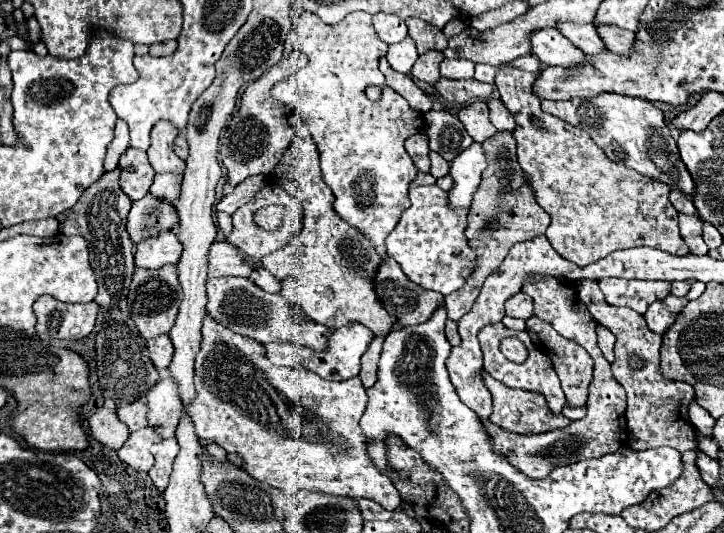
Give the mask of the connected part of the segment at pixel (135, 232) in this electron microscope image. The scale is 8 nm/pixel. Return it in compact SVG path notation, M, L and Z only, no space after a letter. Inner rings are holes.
M146 194L144 198L133 201L126 222L126 230L134 244L154 238L164 230L172 230L178 224L178 210L172 202Z

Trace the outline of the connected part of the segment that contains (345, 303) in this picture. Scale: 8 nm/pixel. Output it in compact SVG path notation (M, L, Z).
M300 117L296 119L299 121L294 140L274 169L271 180L284 186L290 194L296 194L302 202L306 210L304 228L290 244L264 256L262 266L280 280L280 294L290 304L300 306L312 320L330 328L362 324L376 336L388 336L396 320L394 314L382 308L378 294L374 292L374 276L382 256L362 232L350 228L350 224L334 212L334 194L322 180L318 148L310 136L308 124Z

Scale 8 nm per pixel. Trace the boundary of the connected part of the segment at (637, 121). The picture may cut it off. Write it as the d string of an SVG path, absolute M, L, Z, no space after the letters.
M600 94L594 102L542 102L542 110L580 130L586 130L610 160L624 162L624 166L660 180L670 188L678 188L688 196L694 194L694 182L680 160L676 140L668 132L662 110L658 110L652 102L620 94Z

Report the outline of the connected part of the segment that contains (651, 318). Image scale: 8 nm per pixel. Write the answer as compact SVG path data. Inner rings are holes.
M668 296L664 300L658 300L654 304L650 304L648 312L644 314L648 326L652 332L664 334L666 328L670 328L676 320L676 316L682 312L682 308L688 304L686 298L676 298L676 296Z

